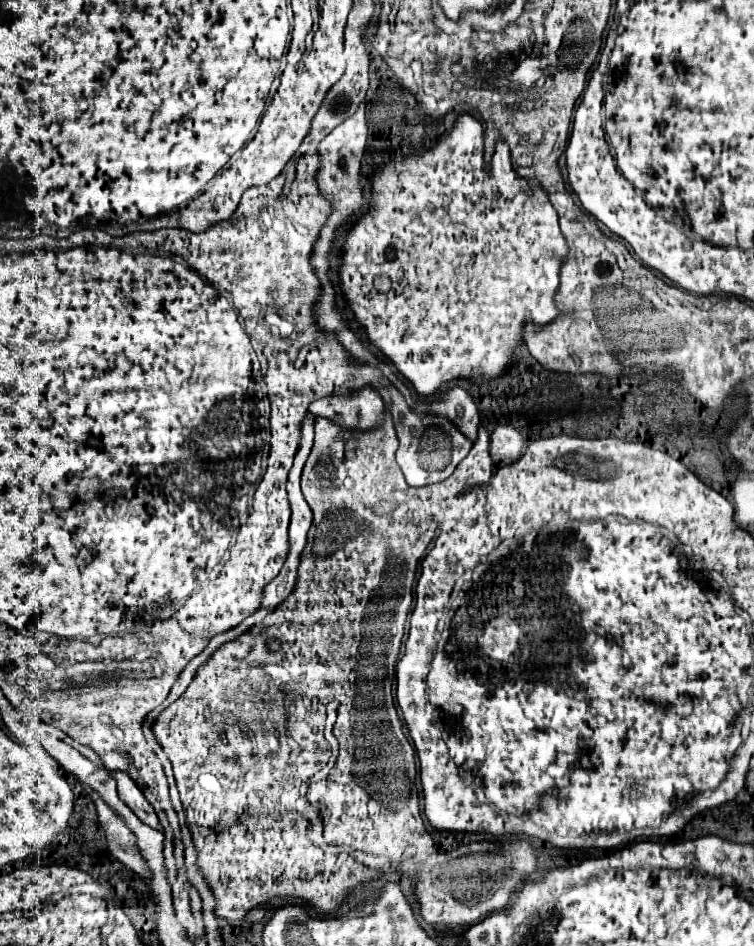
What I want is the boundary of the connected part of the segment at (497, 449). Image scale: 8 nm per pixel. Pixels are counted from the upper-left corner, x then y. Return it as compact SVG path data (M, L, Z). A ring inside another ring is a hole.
M500 424L494 428L490 438L490 456L498 464L516 460L522 454L522 448L524 448L524 438L514 426Z

